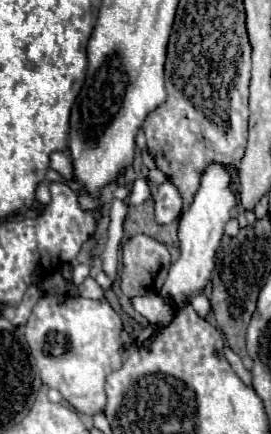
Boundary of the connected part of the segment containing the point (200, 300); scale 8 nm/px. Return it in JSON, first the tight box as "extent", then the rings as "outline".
{"extent":[191,290,209,316],"outline":[[[199,290],[199,294],[195,294],[191,304],[193,304],[193,308],[197,310],[199,316],[207,316],[207,312],[209,312],[209,298],[205,296],[203,290]]]}

